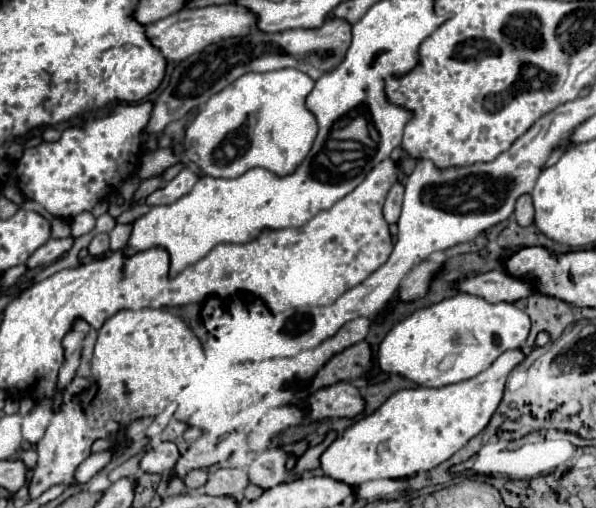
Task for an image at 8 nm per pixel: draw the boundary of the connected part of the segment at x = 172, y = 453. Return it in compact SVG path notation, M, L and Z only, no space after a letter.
M160 442L156 448L144 454L140 466L144 472L150 472L150 474L166 474L176 466L178 458L180 458L180 452L174 442Z

